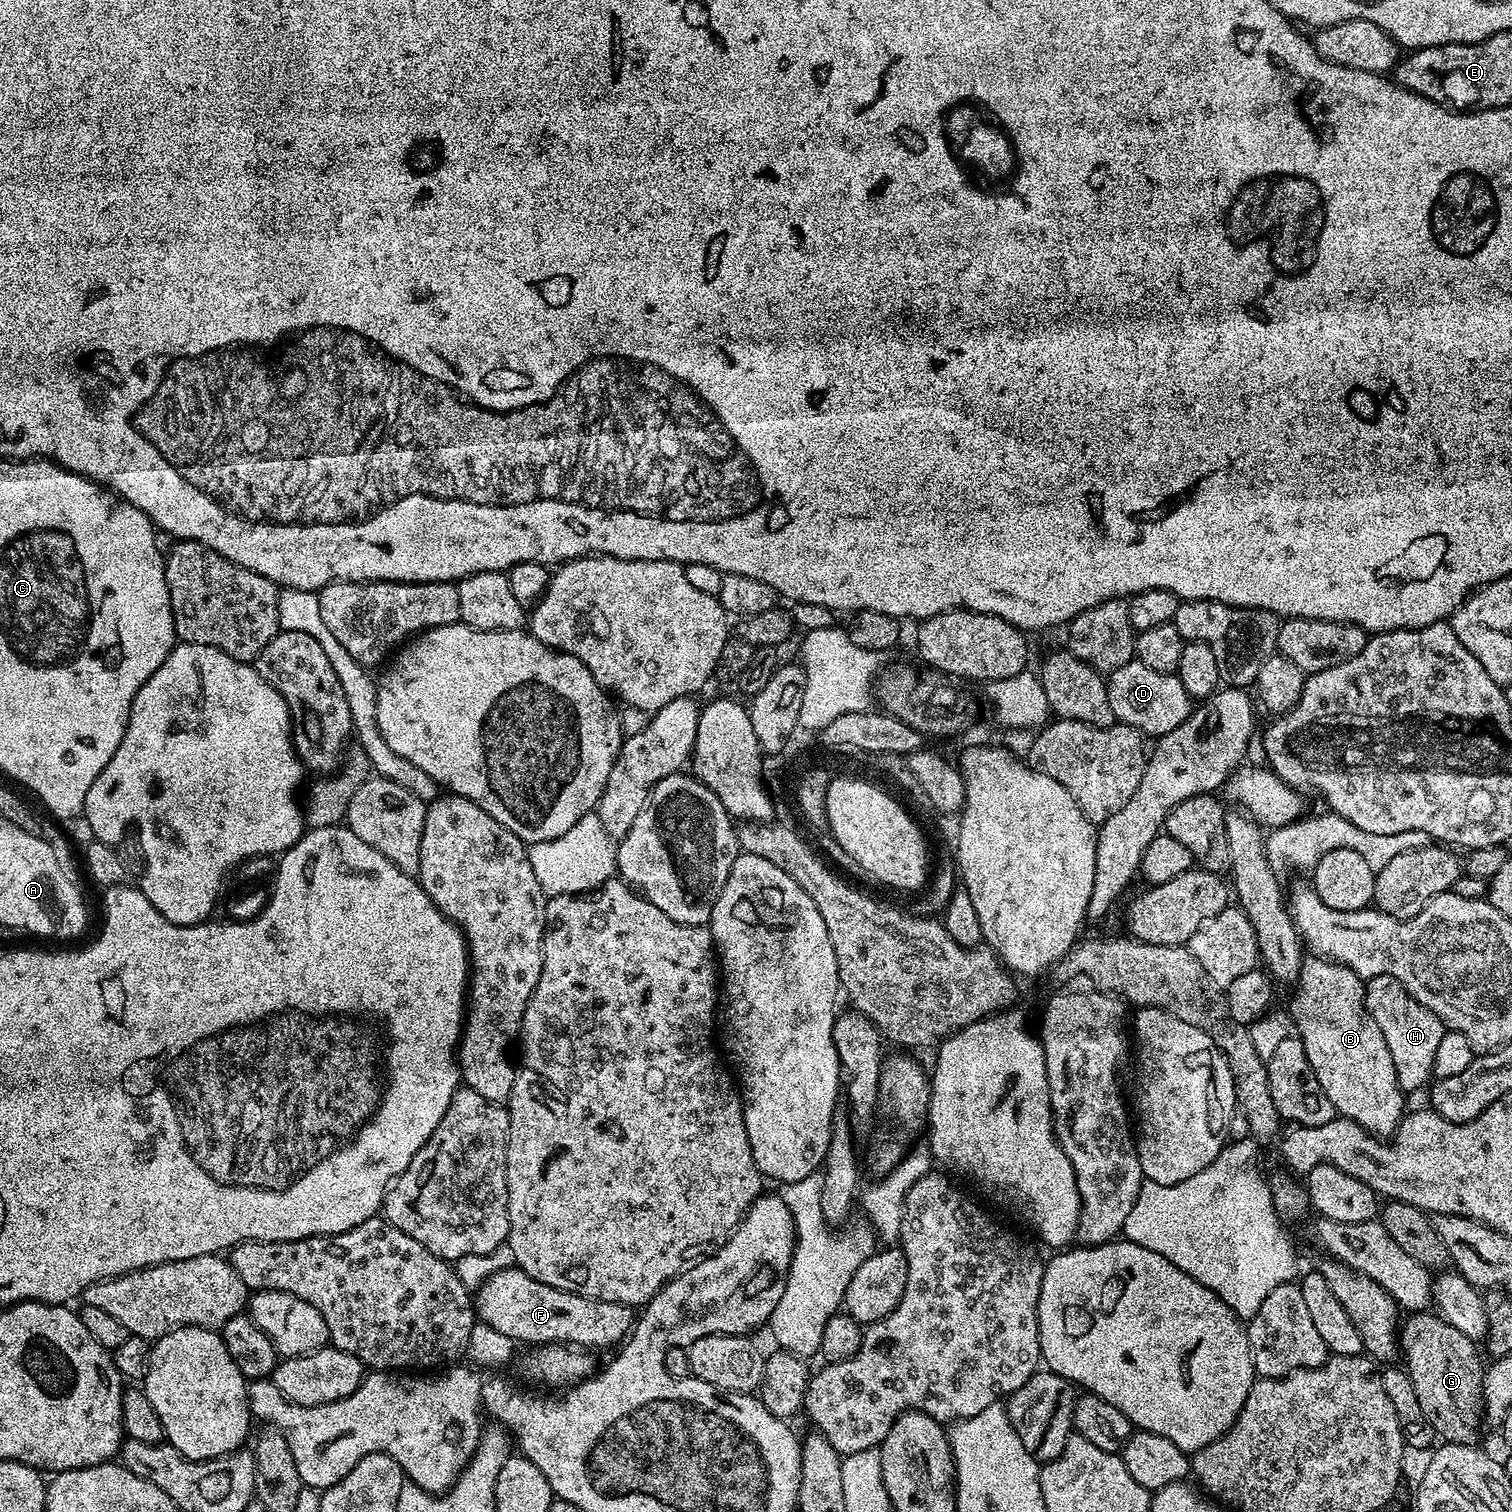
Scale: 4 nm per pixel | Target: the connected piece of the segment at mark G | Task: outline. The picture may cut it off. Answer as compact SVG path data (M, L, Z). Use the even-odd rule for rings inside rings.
M1431 1311L1411 1313L1408 1321L1398 1328L1398 1348L1404 1354L1403 1367L1410 1382L1414 1382L1414 1395L1430 1422L1433 1433L1450 1444L1475 1445L1476 1431L1482 1421L1482 1389L1485 1365L1480 1365L1476 1353L1477 1341L1456 1330L1439 1314Z

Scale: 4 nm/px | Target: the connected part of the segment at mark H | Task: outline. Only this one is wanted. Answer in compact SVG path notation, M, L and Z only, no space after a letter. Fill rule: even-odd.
M1375 976L1367 981L1364 1001L1368 1003L1368 1013L1378 1022L1378 1030L1382 1030L1382 1038L1386 1038L1386 1046L1390 1046L1400 1089L1412 1094L1424 1083L1427 1085L1433 1079L1434 1053L1446 1031L1443 1022L1425 1004L1419 1004L1393 976Z

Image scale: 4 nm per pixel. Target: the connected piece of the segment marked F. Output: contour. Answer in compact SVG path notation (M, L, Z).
M515 1266L498 1270L489 1280L485 1280L475 1289L474 1312L479 1323L494 1326L494 1330L506 1334L506 1338L514 1342L520 1343L521 1340L524 1346L567 1344L581 1350L597 1350L596 1348L608 1348L611 1344L619 1345L634 1328L634 1312L629 1305L590 1300L587 1296L563 1292L554 1286L546 1286L546 1282L530 1278L530 1274Z

